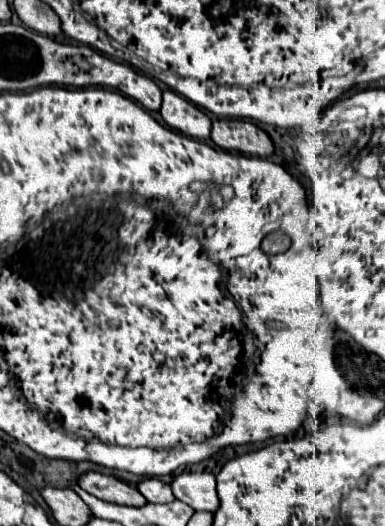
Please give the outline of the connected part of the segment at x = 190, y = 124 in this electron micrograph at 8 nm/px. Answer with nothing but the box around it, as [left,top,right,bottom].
[159,91,211,139]

